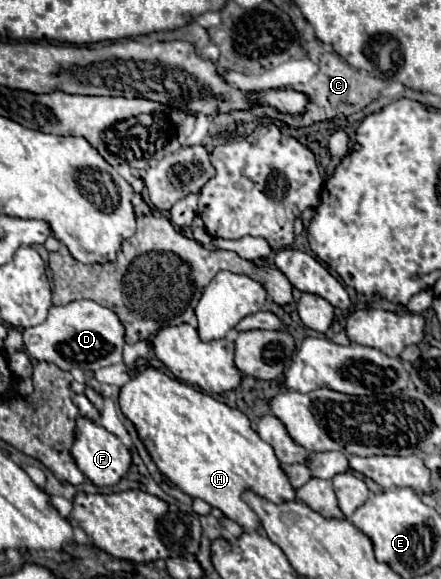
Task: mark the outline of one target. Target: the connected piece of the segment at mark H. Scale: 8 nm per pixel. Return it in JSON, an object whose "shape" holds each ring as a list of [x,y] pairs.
{"shape":[[[138,361],[132,383],[126,383],[120,391],[120,407],[134,423],[158,469],[184,493],[218,507],[242,529],[262,531],[260,519],[242,499],[244,491],[252,491],[278,505],[298,501],[296,489],[282,471],[272,445],[252,431],[242,411],[230,409],[212,395],[156,371],[146,361]]]}

